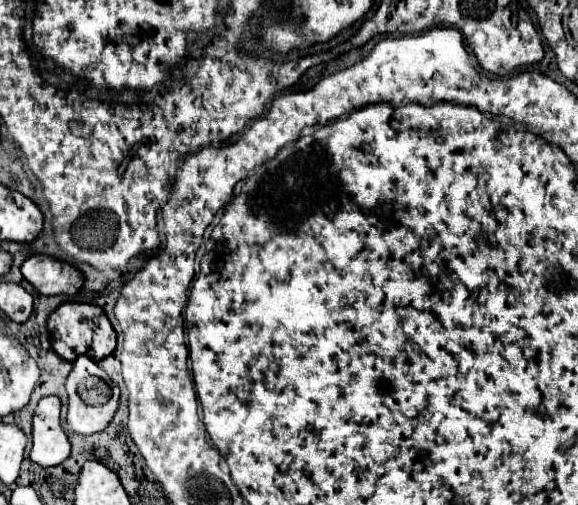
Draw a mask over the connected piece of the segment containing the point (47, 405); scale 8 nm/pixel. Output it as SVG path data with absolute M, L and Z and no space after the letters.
M44 397L34 413L34 445L30 459L42 467L60 465L70 455L70 441L60 425L60 397Z

